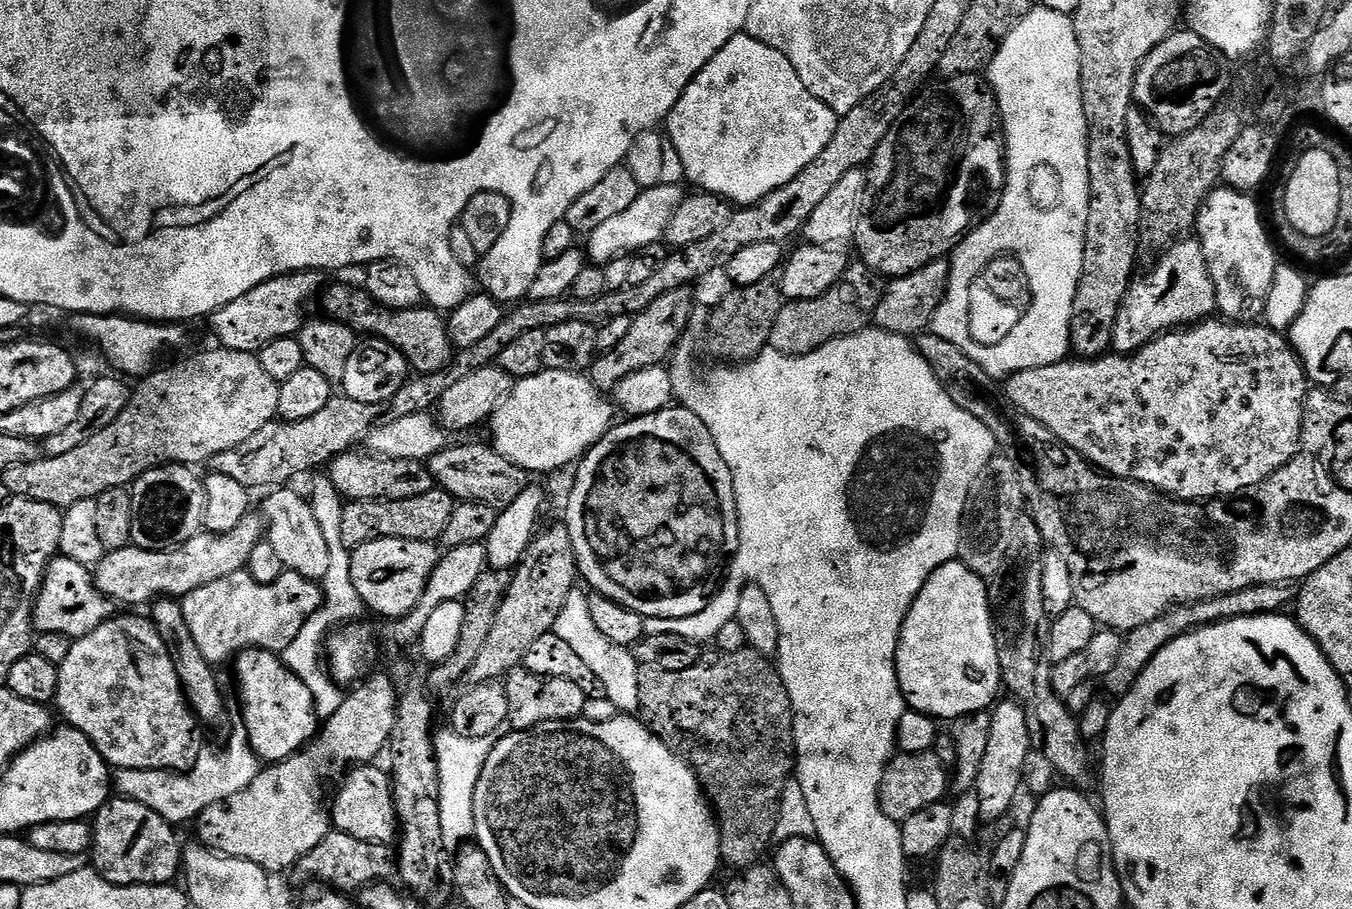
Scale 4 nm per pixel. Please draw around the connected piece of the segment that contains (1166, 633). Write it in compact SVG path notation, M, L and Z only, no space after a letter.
M1263 584L1246 590L1238 590L1234 594L1222 594L1218 598L1210 598L1193 604L1178 604L1175 608L1167 608L1154 622L1146 622L1146 626L1138 626L1133 632L1123 637L1124 645L1118 654L1118 662L1114 662L1114 670L1102 678L1102 688L1112 698L1124 696L1134 686L1134 682L1142 674L1142 670L1165 648L1171 640L1177 640L1187 632L1196 628L1205 628L1207 624L1221 624L1234 618L1250 618L1251 616L1271 616L1293 603L1294 588L1292 584Z

